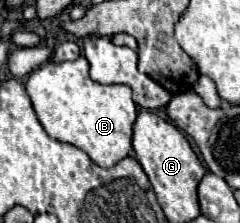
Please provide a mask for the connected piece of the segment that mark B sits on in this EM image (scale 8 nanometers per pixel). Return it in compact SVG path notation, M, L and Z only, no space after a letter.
M85 56L61 64L45 62L41 68L29 74L25 88L41 126L51 138L81 148L101 168L111 168L131 154L131 136L137 118L131 88L125 84L103 86L93 82Z

